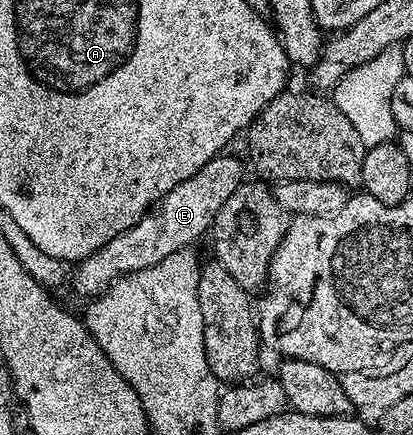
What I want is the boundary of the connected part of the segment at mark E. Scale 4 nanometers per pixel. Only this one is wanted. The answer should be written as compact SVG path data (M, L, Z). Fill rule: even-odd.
M213 157L191 179L183 179L174 189L161 198L156 205L150 205L127 231L115 235L99 251L95 251L72 270L71 285L85 299L97 298L113 282L124 277L126 273L138 273L155 263L163 263L167 255L175 255L180 249L190 248L201 236L210 232L215 215L227 199L243 184L246 166L237 157Z

